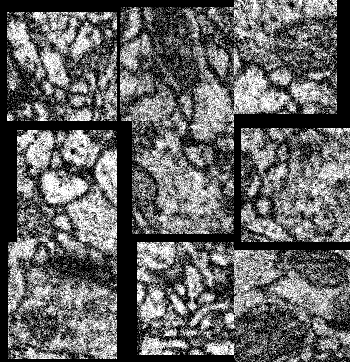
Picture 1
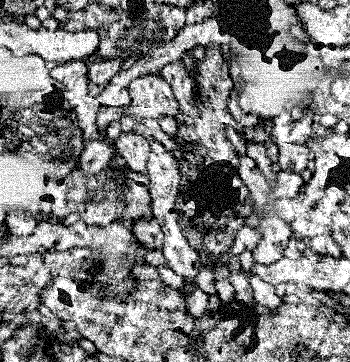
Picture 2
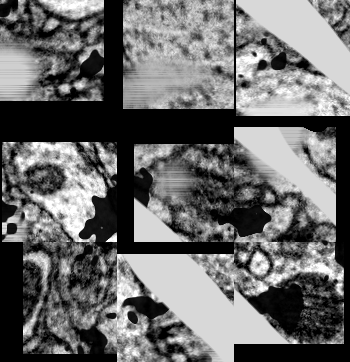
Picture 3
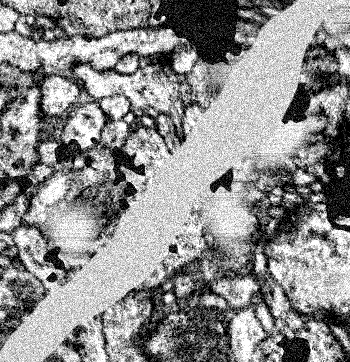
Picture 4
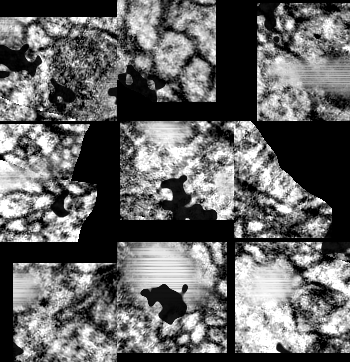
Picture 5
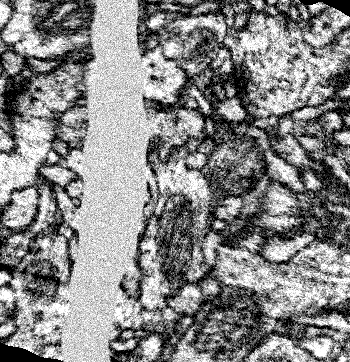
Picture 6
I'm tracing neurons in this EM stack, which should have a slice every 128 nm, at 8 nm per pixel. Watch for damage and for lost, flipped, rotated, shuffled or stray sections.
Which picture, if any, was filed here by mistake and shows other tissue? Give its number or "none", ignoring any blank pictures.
3

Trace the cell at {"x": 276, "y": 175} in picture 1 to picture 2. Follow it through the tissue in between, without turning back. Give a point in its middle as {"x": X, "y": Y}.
{"x": 182, "y": 84}

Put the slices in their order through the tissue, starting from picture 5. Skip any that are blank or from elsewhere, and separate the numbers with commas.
5, 1, 2, 6, 4

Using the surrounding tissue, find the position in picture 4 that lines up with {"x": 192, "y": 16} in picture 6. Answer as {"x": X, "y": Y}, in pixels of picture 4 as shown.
{"x": 306, "y": 159}

